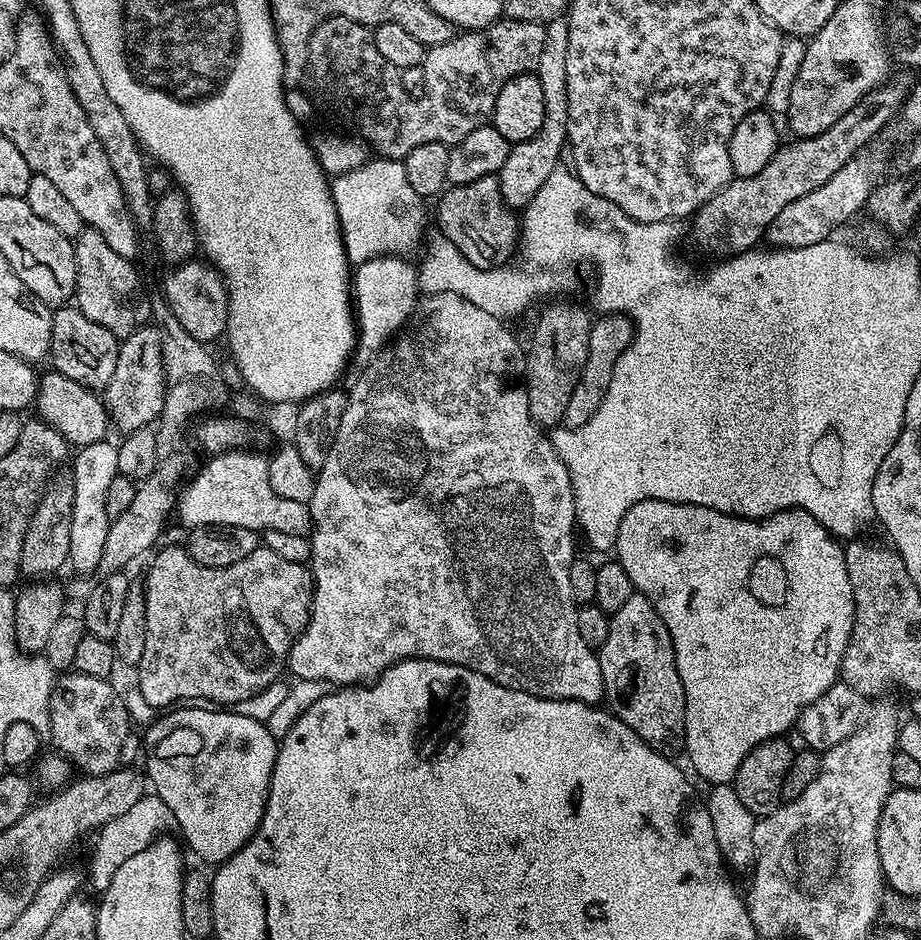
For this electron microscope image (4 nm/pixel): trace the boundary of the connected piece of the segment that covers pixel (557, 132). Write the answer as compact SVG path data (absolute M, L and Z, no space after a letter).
M557 18L547 21L542 42L542 55L534 70L542 86L542 102L546 102L546 114L542 118L542 130L534 138L526 138L512 145L506 162L498 174L504 203L513 210L523 210L538 194L542 182L560 163L564 144L568 143L568 95L566 94L566 50L570 44L567 19Z

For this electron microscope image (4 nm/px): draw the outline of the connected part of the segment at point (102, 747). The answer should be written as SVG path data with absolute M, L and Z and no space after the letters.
M68 670L64 676L55 681L50 694L50 710L48 711L47 731L52 732L52 744L57 753L63 756L73 769L79 770L84 776L105 776L107 772L117 771L121 767L120 755L122 742L130 735L128 728L128 708L122 697L116 693L112 682L102 678L90 678L90 674L82 674Z

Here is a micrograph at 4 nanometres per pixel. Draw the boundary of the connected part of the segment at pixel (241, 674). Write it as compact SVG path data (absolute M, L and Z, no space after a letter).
M263 546L256 548L254 554L250 554L250 558L242 558L242 562L234 562L234 566L221 568L211 568L194 562L194 558L190 558L190 554L183 547L164 548L153 558L152 565L148 568L148 588L146 584L144 605L146 606L146 650L142 650L142 658L135 669L136 684L140 687L141 698L150 707L160 708L156 710L164 710L181 702L211 702L216 706L240 706L243 700L250 699L255 692L260 692L275 682L280 668L282 672L285 667L292 643L308 625L308 615L312 609L312 574L305 565L286 562L283 558L278 558L274 550Z

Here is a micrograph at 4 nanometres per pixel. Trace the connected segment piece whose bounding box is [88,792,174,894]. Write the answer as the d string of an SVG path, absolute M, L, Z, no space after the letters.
M153 792L140 796L138 802L130 806L126 813L104 824L95 835L97 838L88 868L90 886L96 891L96 894L102 894L109 888L115 871L118 870L119 866L122 866L123 862L126 862L127 858L132 858L134 854L140 853L153 840L165 833L162 831L171 829L173 824L172 811L166 806L166 802L158 798Z

